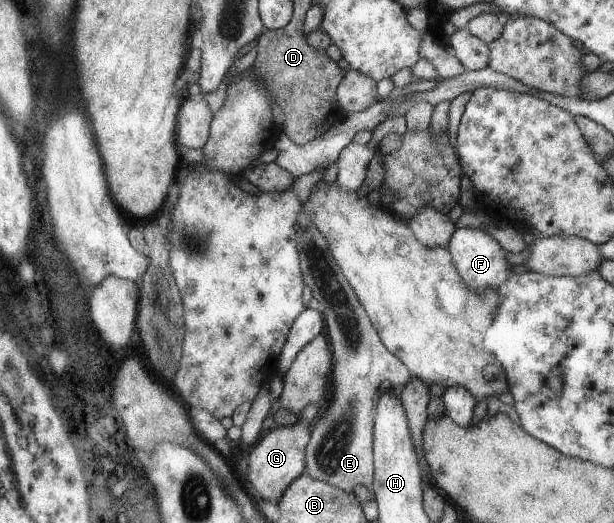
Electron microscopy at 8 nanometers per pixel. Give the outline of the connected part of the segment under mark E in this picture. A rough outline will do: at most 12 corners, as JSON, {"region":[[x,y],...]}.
{"region":[[310,220],[297,245],[336,365],[306,475],[374,481],[379,386],[415,378]]}

